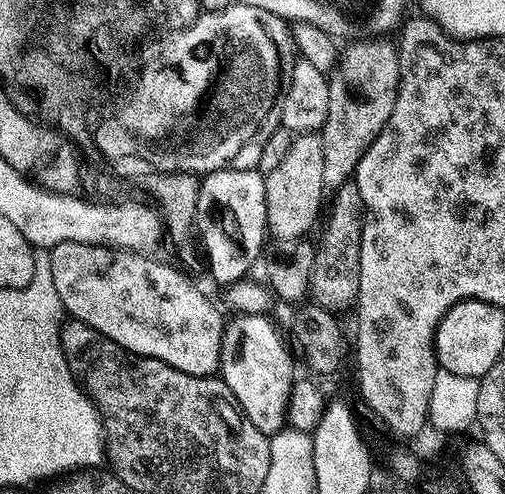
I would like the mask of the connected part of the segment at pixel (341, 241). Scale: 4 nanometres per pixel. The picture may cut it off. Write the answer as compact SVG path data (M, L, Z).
M351 179L333 190L334 202L329 202L325 214L326 226L322 234L316 237L314 262L310 276L309 296L313 304L331 311L339 311L358 300L360 287L360 239L362 238L362 219L364 210L360 191Z

